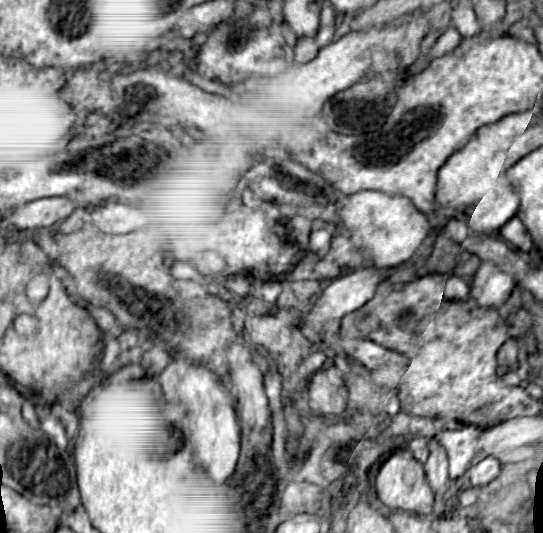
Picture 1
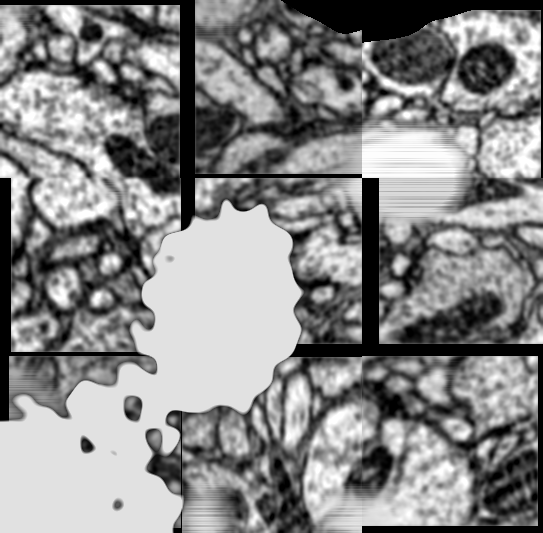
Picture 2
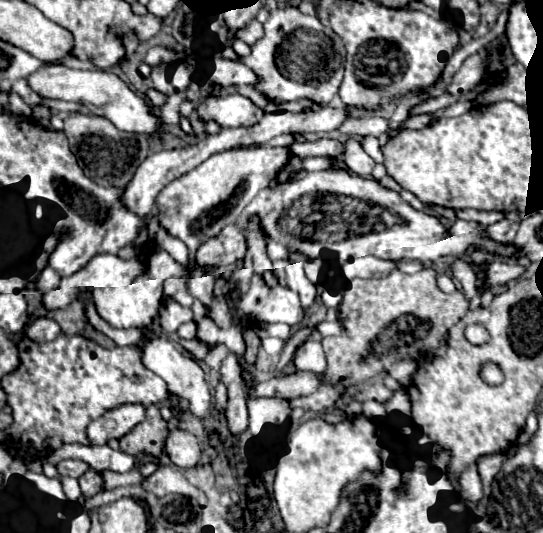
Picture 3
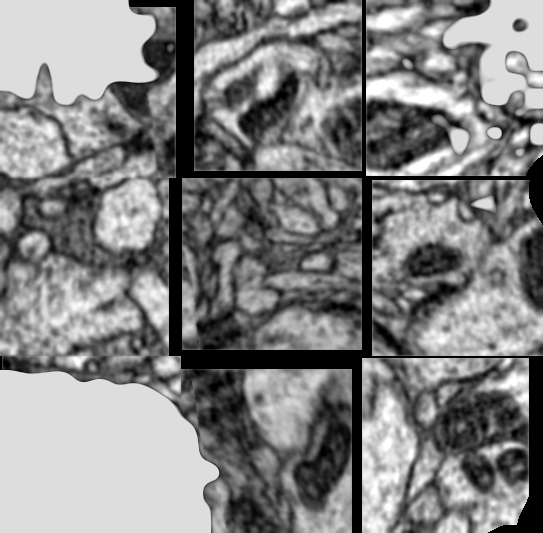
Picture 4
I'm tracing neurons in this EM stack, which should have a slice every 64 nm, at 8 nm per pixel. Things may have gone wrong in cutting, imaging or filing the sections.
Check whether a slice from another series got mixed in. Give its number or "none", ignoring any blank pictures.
none

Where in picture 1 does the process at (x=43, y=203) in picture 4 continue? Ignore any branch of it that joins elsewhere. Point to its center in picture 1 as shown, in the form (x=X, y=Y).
(x=458, y=231)

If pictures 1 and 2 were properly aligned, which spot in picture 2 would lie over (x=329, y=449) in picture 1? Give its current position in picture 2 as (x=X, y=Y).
(x=241, y=498)

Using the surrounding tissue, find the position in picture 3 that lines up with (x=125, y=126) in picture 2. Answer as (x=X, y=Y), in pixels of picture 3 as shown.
(x=56, y=157)

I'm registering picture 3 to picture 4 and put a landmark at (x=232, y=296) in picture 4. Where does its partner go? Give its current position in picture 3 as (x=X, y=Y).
(x=244, y=406)

